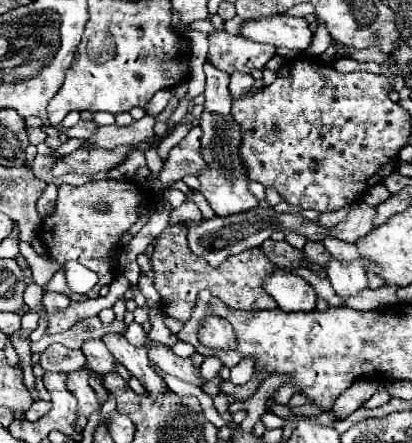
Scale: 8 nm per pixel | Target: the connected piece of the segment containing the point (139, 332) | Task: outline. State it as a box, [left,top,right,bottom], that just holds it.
[122,323,148,345]

